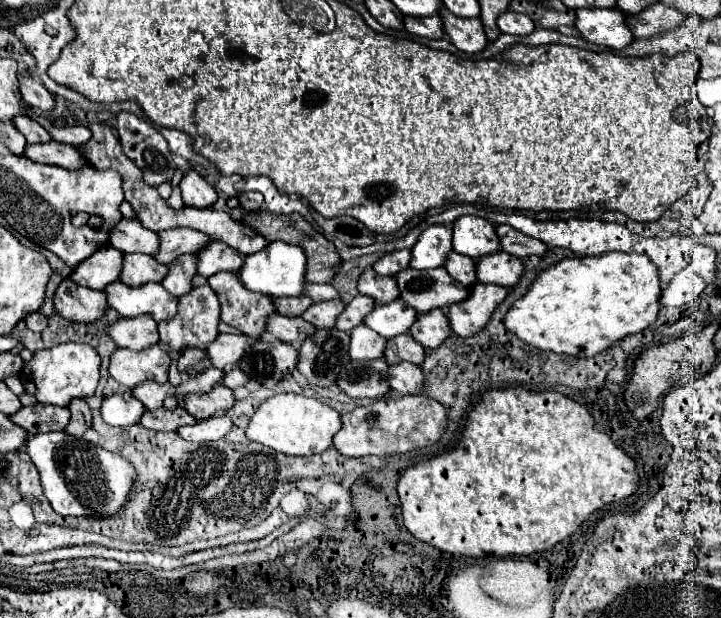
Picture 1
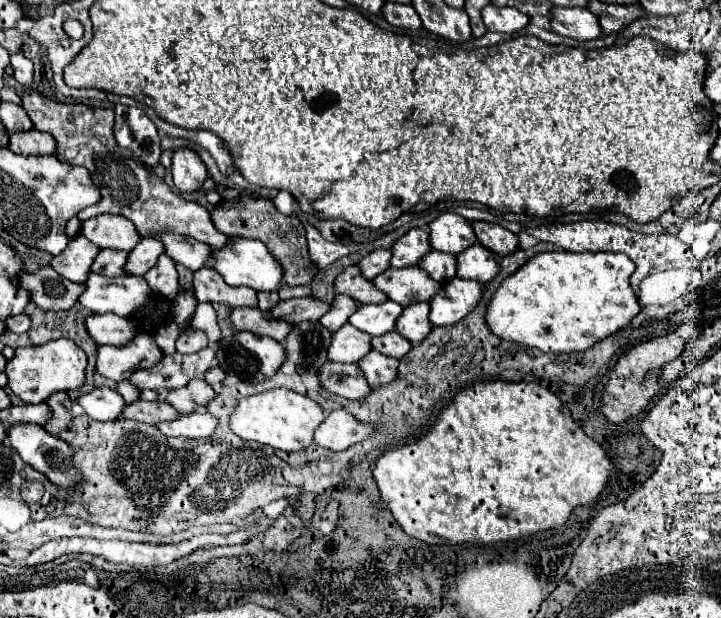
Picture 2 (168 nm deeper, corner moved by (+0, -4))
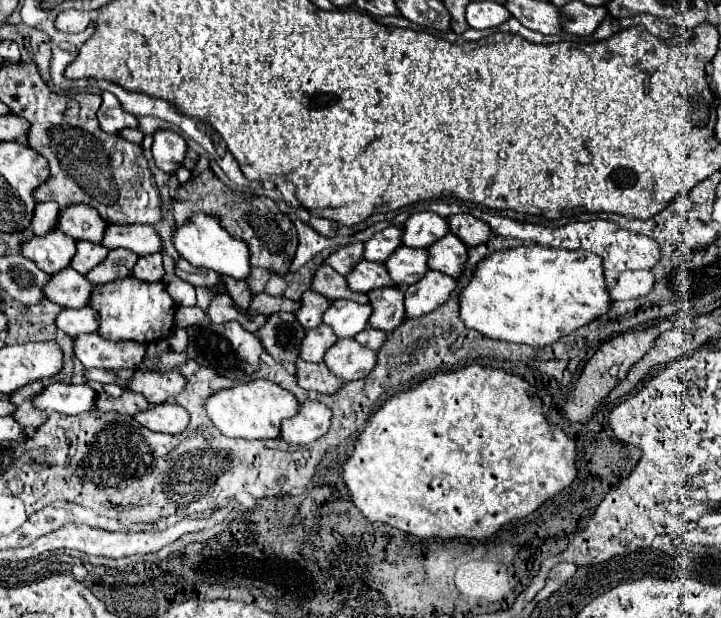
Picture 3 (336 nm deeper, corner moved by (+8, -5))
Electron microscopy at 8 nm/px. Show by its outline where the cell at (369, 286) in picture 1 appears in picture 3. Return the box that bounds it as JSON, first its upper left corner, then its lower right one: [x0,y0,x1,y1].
[312,264,370,304]

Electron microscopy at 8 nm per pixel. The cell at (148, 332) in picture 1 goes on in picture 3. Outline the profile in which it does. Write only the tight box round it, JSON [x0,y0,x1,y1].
[56,306,100,338]

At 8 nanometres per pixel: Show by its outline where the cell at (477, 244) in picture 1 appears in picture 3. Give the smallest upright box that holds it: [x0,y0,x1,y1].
[402,212,450,248]

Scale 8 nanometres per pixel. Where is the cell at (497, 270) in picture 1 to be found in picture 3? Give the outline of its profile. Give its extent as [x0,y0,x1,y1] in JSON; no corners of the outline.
[428,234,468,278]

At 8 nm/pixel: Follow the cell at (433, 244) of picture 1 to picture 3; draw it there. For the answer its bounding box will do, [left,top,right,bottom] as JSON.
[364,226,402,262]

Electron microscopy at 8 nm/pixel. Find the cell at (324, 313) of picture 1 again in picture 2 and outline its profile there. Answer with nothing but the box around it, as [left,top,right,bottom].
[268,297,330,323]

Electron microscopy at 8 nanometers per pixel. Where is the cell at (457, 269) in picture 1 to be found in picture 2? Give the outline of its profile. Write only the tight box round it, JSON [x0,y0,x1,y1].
[418,251,456,283]

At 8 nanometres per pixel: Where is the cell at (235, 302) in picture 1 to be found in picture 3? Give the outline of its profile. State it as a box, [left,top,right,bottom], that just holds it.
[176,260,226,288]

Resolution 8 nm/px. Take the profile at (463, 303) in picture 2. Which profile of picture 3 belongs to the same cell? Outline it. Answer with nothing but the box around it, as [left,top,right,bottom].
[404,270,456,318]

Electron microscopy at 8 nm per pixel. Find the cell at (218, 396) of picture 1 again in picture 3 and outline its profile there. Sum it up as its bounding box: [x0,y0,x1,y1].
[128,370,186,404]

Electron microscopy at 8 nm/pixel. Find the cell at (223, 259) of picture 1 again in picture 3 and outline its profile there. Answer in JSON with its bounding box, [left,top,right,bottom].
[102,224,164,256]

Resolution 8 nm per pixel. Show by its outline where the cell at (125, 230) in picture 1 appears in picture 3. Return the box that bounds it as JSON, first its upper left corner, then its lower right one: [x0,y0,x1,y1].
[58,204,108,244]

